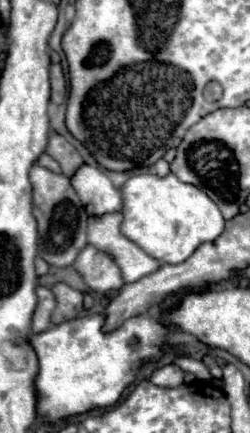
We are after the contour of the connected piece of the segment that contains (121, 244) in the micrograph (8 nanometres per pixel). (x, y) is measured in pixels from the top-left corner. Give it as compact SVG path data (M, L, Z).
M104 213L102 217L88 217L88 243L108 253L122 269L122 279L134 283L160 267L160 261L150 257L134 241L120 233L122 213Z

